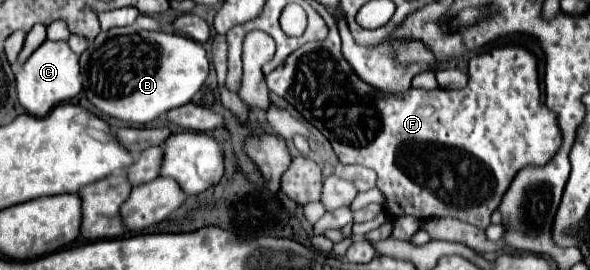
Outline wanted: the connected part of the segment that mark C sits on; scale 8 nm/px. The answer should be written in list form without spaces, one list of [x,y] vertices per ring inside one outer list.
[[[45,40],[21,66],[17,76],[17,96],[19,104],[33,116],[45,116],[57,104],[71,100],[81,90],[79,56],[69,48],[67,42]]]

